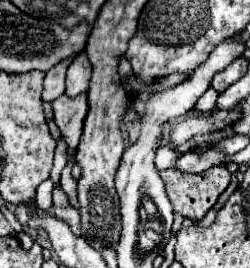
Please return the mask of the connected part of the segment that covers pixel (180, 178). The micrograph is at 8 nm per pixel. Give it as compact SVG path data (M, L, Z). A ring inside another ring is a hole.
M214 165L196 175L166 169L160 171L160 177L166 185L174 213L180 213L192 221L200 221L230 183L230 173L224 169L224 165Z

